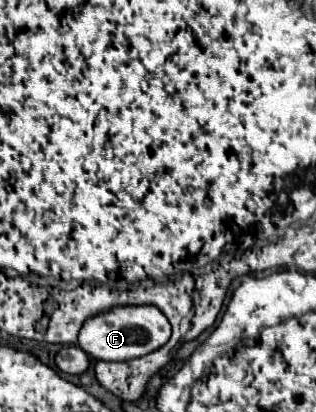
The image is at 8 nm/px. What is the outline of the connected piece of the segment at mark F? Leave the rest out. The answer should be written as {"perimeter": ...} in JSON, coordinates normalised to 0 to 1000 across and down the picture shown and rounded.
{"perimeter":[[[389,743],[282,772],[250,806],[250,840],[301,874],[389,879],[503,850],[541,820],[541,786],[491,743]]]}

